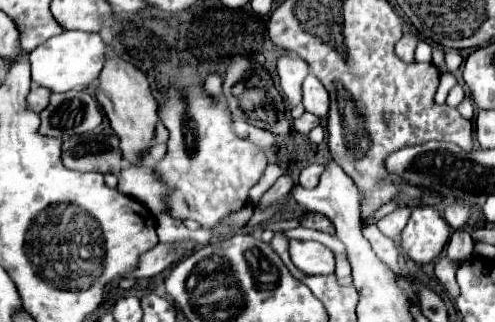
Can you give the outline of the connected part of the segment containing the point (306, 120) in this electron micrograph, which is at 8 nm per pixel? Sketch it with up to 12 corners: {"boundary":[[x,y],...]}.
{"boundary":[[305,112],[293,122],[293,128],[301,134],[309,134],[319,126],[319,118]]}

